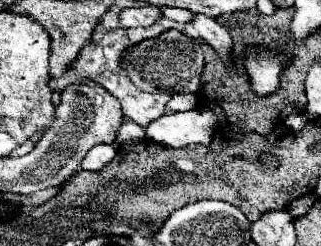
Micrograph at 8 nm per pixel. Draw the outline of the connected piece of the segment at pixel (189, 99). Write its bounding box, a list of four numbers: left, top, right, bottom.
[167,93,197,111]

